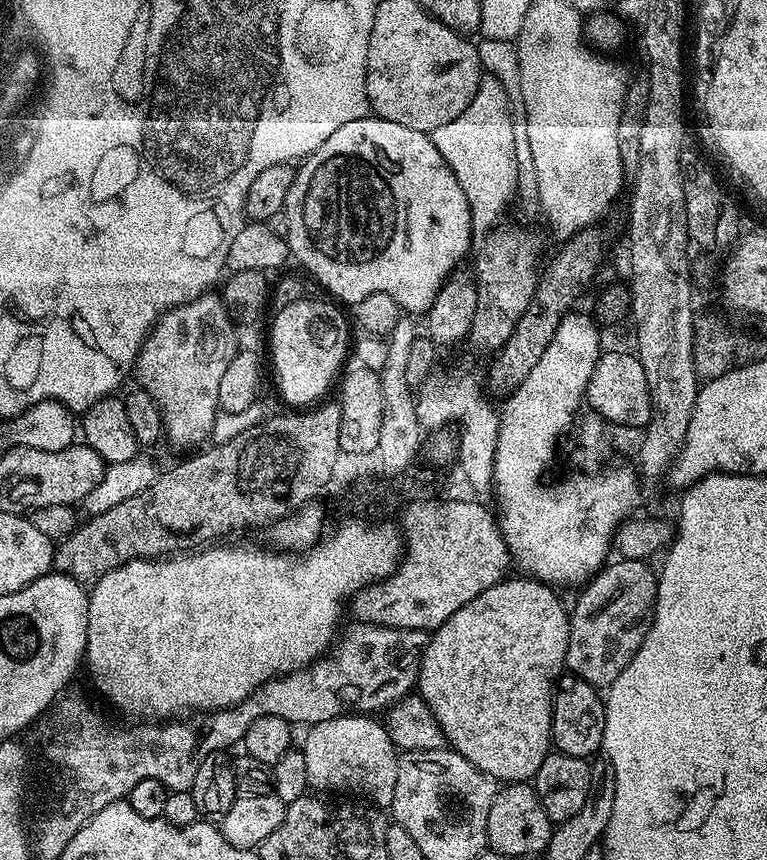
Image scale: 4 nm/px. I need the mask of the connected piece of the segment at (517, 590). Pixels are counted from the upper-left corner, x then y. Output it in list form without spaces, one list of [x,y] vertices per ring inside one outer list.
[[[505,578],[499,584],[490,586],[490,590],[482,590],[474,602],[466,602],[462,610],[457,610],[455,614],[450,614],[442,626],[438,626],[427,637],[424,653],[420,656],[420,675],[418,677],[418,694],[430,706],[434,718],[438,720],[438,726],[444,731],[445,741],[450,745],[451,751],[462,754],[462,758],[469,760],[479,772],[485,772],[497,782],[507,782],[518,784],[528,782],[535,777],[538,766],[548,756],[553,747],[552,742],[552,701],[554,699],[554,689],[565,671],[566,650],[568,649],[568,618],[569,609],[564,608],[562,601],[556,597],[555,587],[543,584],[540,580],[531,578],[519,578],[512,580]]]

